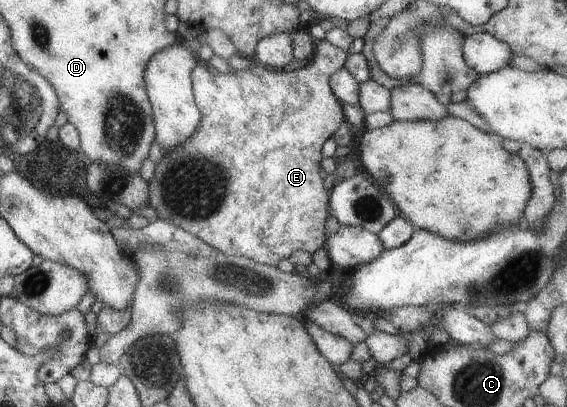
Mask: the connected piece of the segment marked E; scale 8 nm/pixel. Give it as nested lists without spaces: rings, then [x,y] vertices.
[[[324,39],[315,41],[315,43],[313,58],[304,66],[271,69],[262,65],[251,64],[243,70],[211,74],[211,72],[207,72],[207,68],[203,67],[203,62],[201,64],[199,61],[197,66],[191,69],[190,79],[193,98],[201,115],[201,120],[199,120],[199,126],[195,128],[195,132],[181,146],[175,146],[171,150],[162,150],[161,160],[155,164],[153,177],[147,182],[147,206],[153,208],[158,219],[175,224],[177,228],[196,236],[199,240],[223,254],[245,257],[264,265],[275,266],[279,260],[288,258],[289,254],[295,252],[295,250],[303,250],[307,254],[312,254],[315,250],[324,246],[328,217],[327,200],[330,194],[329,190],[325,190],[325,186],[323,186],[323,178],[319,176],[322,144],[327,138],[331,137],[333,132],[341,126],[341,122],[348,116],[347,109],[331,92],[328,80],[333,72],[337,72],[343,66],[348,53],[335,48],[333,44],[329,44]]]

